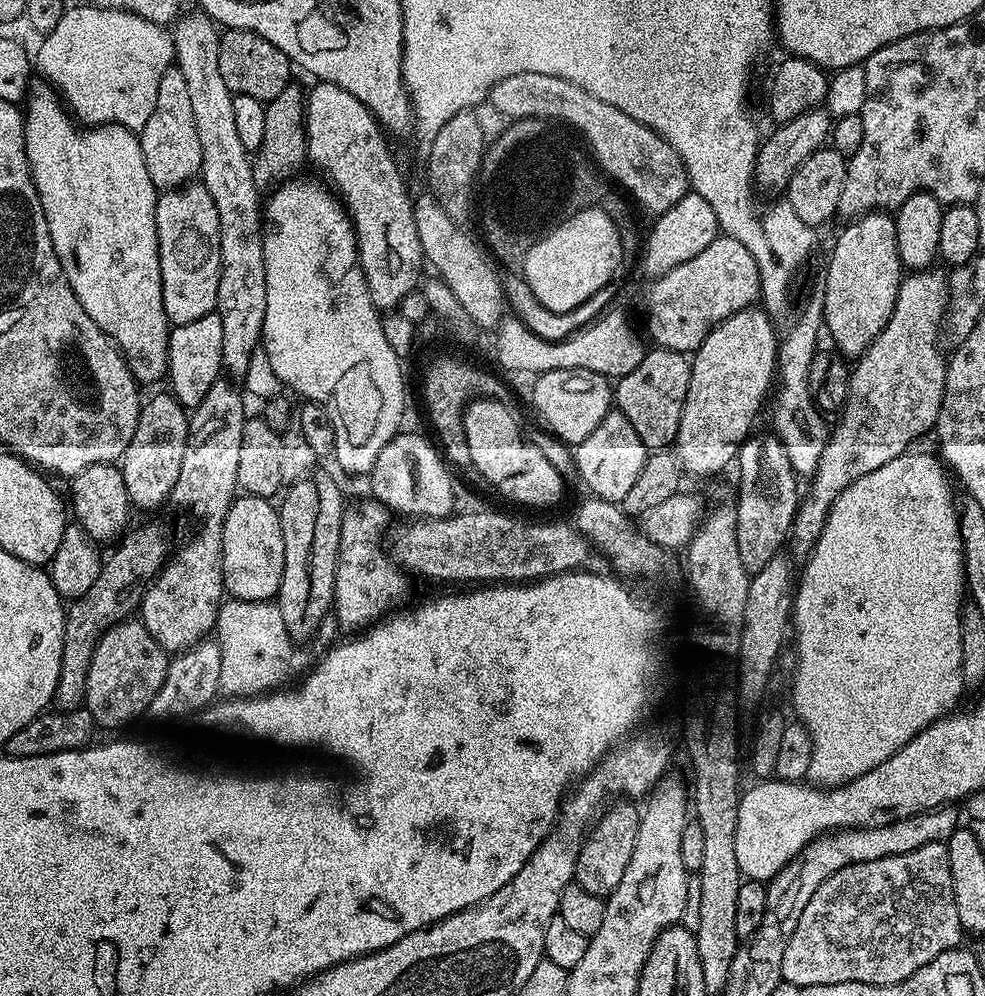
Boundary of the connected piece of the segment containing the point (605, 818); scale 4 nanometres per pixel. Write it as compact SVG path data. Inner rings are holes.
M616 802L600 813L595 824L588 830L584 845L580 848L576 863L575 883L590 894L606 898L622 882L622 873L634 854L634 842L638 838L641 809L632 802Z

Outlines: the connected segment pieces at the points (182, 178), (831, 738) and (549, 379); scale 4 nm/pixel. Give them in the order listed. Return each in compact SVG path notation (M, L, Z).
M173 66L162 74L162 82L158 82L158 102L154 102L154 114L139 133L142 146L142 158L146 158L146 171L150 173L150 182L161 193L179 189L193 183L200 175L202 166L202 146L198 143L198 130L194 130L194 113L190 106L190 94L186 94L186 78L182 78L180 69Z
M909 450L903 456L886 462L886 466L878 466L878 470L858 478L858 482L846 486L846 490L838 494L814 550L806 557L805 564L808 565L801 576L799 573L794 588L791 623L794 625L794 636L796 632L796 673L792 676L792 708L796 711L795 719L804 725L812 739L807 779L822 788L842 788L862 774L874 770L874 766L886 762L886 758L906 746L906 742L910 742L919 732L949 715L957 707L955 704L960 691L966 688L960 670L960 594L965 593L966 585L964 551L960 549L958 500L952 497L952 488L948 485L950 476L945 465L935 455L927 456L924 452L916 451Z
M556 369L541 372L535 377L532 404L548 423L547 431L568 446L580 444L614 408L614 388L609 377L589 369Z

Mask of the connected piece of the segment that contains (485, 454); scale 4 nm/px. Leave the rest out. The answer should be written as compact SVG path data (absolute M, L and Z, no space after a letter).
M475 399L465 408L464 426L471 467L486 478L490 489L500 491L506 499L532 508L548 508L563 498L566 480L531 439L524 440L510 408L507 403L489 399Z

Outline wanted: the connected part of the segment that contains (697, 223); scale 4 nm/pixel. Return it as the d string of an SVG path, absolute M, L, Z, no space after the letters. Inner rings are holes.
M689 191L670 210L661 213L649 234L645 237L644 270L650 278L664 276L674 267L690 261L702 253L720 235L717 214L710 202L694 191Z

